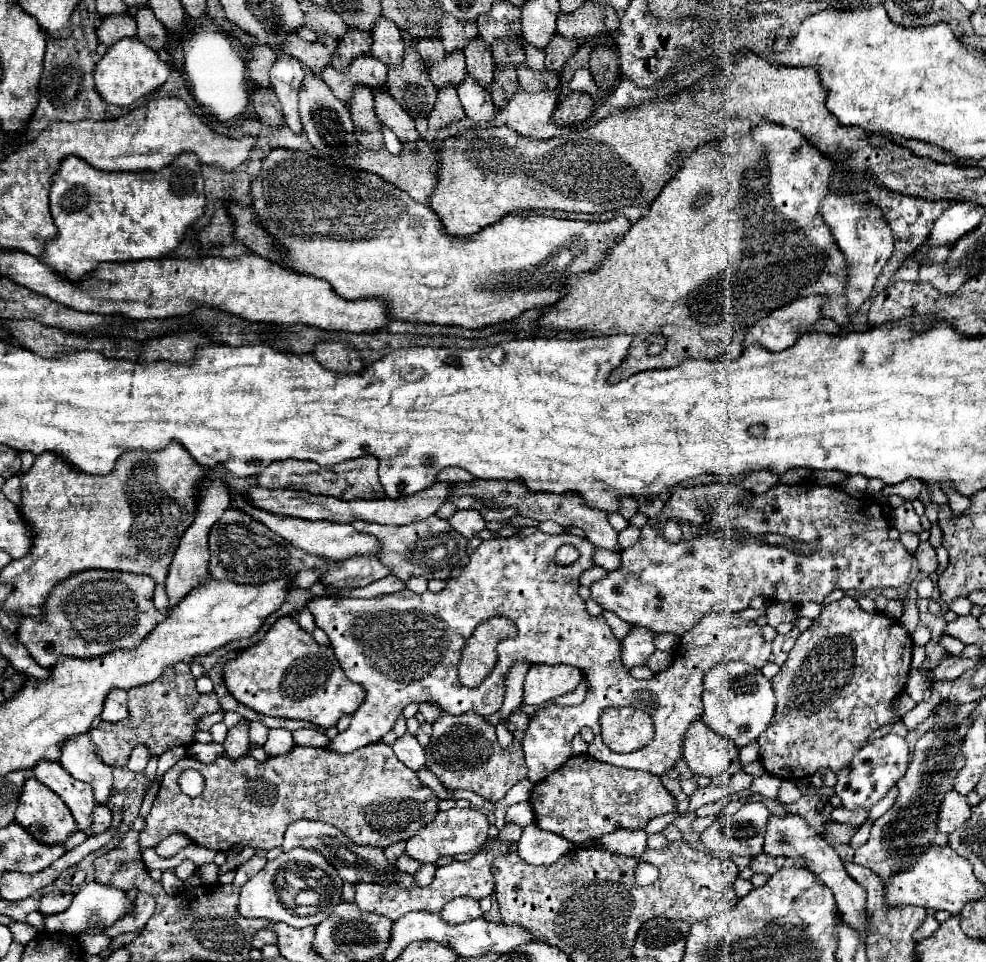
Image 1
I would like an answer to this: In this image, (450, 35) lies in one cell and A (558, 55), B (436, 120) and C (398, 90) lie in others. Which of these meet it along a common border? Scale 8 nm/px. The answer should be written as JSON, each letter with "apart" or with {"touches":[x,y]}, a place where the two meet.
{"A":"apart","B":"apart","C":"apart"}

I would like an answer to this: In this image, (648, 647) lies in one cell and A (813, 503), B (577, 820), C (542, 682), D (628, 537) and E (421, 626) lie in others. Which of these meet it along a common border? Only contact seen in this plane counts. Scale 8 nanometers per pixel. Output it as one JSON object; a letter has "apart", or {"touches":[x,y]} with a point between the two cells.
{"A":{"touches":[644,627]},"B":"apart","C":"apart","D":"apart","E":{"touches":[620,658]}}

